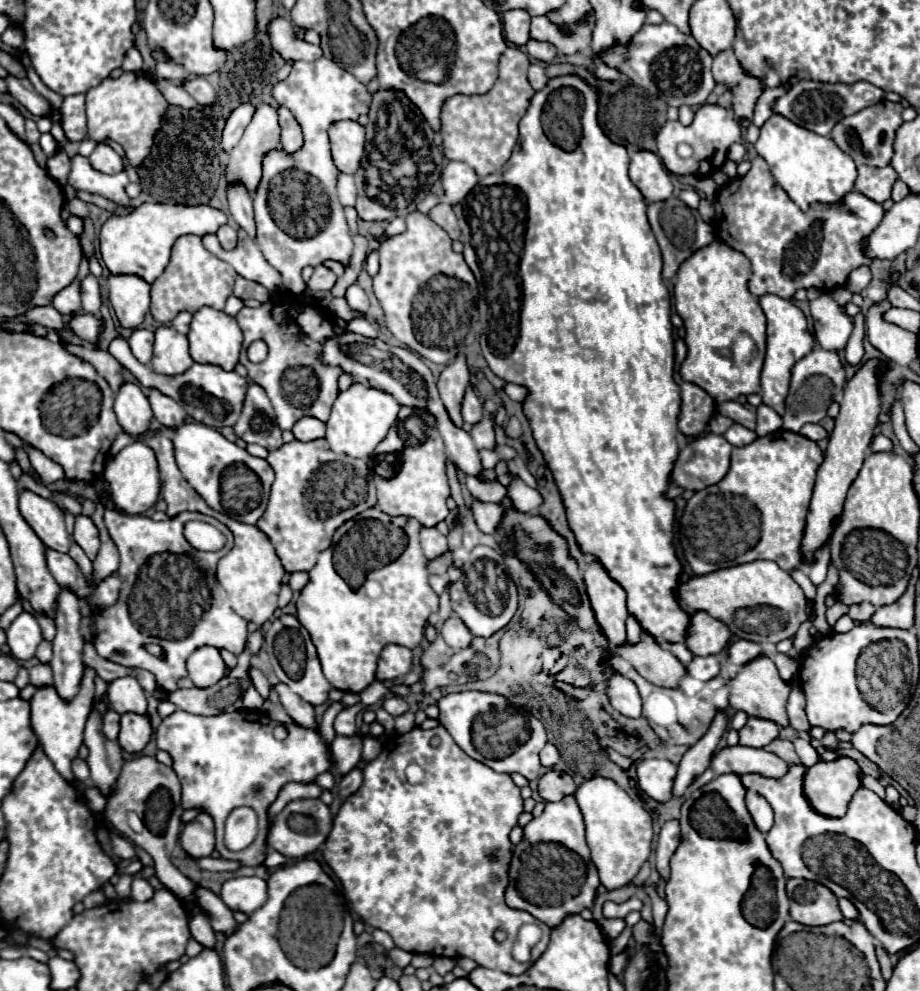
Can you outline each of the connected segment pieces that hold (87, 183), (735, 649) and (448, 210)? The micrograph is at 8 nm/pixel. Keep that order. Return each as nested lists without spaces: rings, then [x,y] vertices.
[[[76,155],[72,159],[72,171],[68,177],[68,185],[88,191],[88,193],[98,193],[116,205],[128,205],[130,199],[126,195],[126,185],[128,185],[128,175],[126,171],[120,171],[116,175],[106,175],[96,171],[86,157]]]
[[[744,639],[734,641],[734,643],[728,647],[728,651],[730,651],[730,661],[732,661],[732,663],[740,663],[740,665],[746,665],[748,661],[764,655],[764,651],[762,651],[762,647],[760,647],[758,643],[744,641]]]
[[[440,203],[440,205],[436,205],[434,209],[430,209],[430,213],[428,213],[430,217],[432,217],[432,221],[436,221],[448,235],[450,235],[450,239],[460,239],[460,227],[458,227],[458,219],[456,219],[456,215],[454,215],[454,211],[452,211],[452,207],[448,205],[448,203]]]

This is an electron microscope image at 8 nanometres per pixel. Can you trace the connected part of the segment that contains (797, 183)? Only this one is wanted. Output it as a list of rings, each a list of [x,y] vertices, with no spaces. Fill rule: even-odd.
[[[774,113],[760,127],[760,137],[754,147],[756,153],[770,165],[770,171],[780,187],[800,207],[808,207],[810,203],[836,203],[854,189],[856,165],[852,157],[848,157],[848,153],[844,153],[830,137],[816,135],[780,113]]]

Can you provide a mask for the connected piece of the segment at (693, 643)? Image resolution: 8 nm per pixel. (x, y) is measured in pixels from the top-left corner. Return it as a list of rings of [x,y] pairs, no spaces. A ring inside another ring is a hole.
[[[698,611],[692,615],[686,645],[694,655],[706,657],[706,655],[718,655],[722,649],[726,649],[730,641],[730,629],[712,615]]]

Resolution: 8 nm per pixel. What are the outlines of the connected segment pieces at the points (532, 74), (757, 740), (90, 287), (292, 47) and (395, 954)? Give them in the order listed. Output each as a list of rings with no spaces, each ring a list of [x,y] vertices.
[[[532,63],[532,65],[530,65],[528,79],[530,79],[530,85],[532,85],[536,91],[544,89],[544,87],[546,87],[546,83],[548,83],[548,77],[546,77],[544,67],[542,67],[540,63]]]
[[[750,717],[746,725],[738,731],[740,741],[738,745],[746,747],[766,747],[770,741],[774,741],[780,733],[778,725],[772,725],[772,721],[760,721],[756,717]]]
[[[88,275],[82,281],[82,309],[84,313],[96,315],[100,313],[100,289],[98,289],[98,281],[94,275]]]
[[[284,17],[272,19],[266,31],[270,37],[272,49],[284,61],[316,61],[322,55],[322,49],[318,45],[312,45],[312,43],[306,43],[304,39],[298,39],[292,23]]]
[[[394,947],[390,953],[388,953],[388,957],[398,965],[398,967],[406,967],[406,965],[410,965],[410,959],[412,959],[412,953],[408,953],[408,951],[402,951],[402,949],[398,949],[398,947]]]

